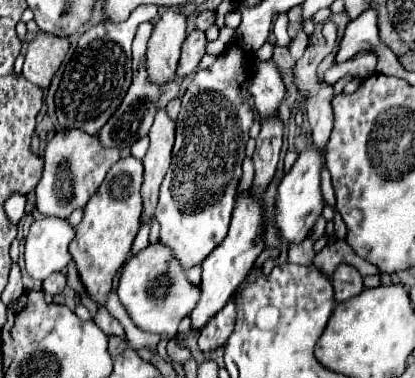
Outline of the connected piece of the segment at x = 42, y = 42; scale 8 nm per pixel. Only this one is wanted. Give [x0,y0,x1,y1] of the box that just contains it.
[23,33,69,89]

